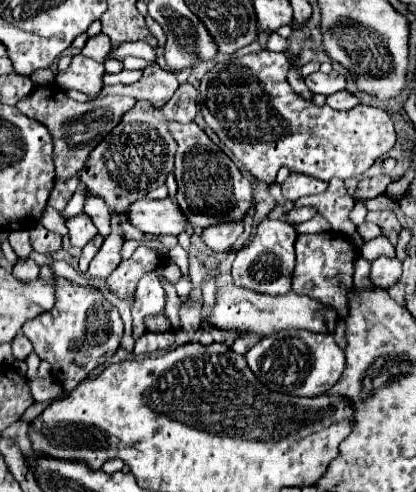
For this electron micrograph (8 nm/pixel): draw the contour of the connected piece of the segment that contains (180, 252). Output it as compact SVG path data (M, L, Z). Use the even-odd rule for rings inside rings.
M177 244L173 249L169 251L169 260L178 265L185 278L190 280L188 270L188 255L179 244Z

